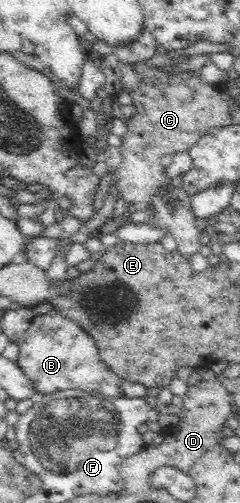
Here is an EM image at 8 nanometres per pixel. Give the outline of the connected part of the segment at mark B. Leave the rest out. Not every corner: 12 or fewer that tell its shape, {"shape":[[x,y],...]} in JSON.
{"shape":[[55,309],[16,341],[39,396],[143,398]]}

